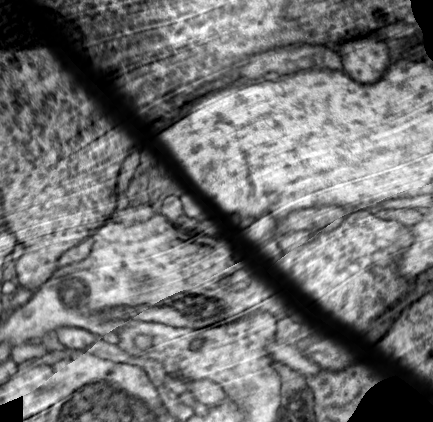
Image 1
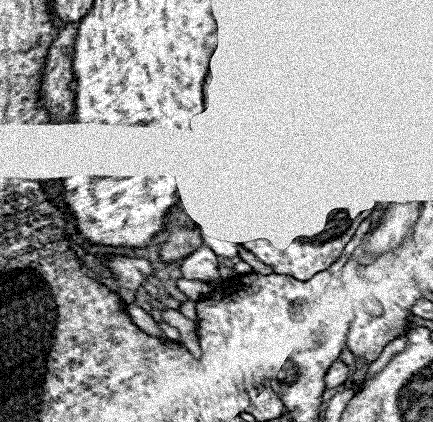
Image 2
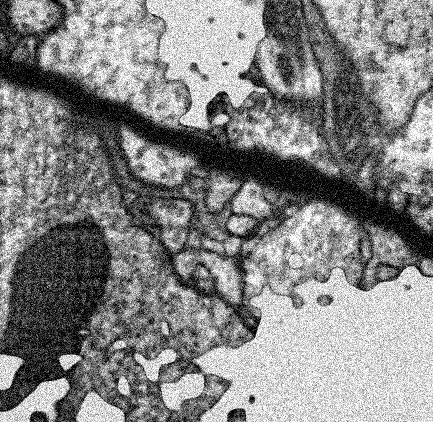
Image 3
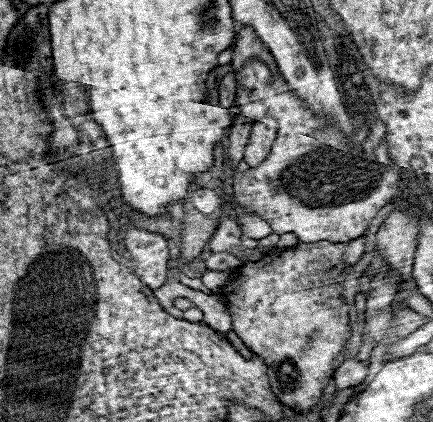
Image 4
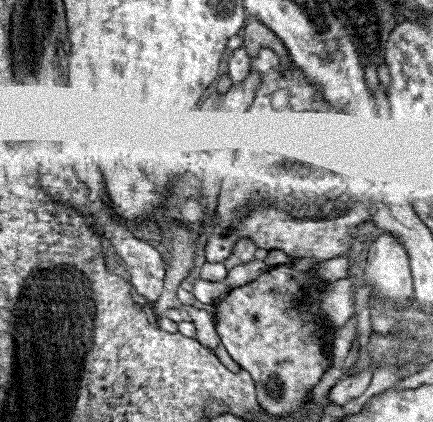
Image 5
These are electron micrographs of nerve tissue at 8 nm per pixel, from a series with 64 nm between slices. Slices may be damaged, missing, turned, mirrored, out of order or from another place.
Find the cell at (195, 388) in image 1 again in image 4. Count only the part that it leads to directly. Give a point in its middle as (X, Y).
(417, 302)

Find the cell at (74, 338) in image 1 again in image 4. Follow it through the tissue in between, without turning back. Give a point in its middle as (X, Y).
(351, 374)

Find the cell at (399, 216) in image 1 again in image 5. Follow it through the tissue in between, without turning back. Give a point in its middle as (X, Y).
(256, 37)

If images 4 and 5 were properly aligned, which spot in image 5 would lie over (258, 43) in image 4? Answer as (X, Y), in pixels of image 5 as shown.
(264, 26)

